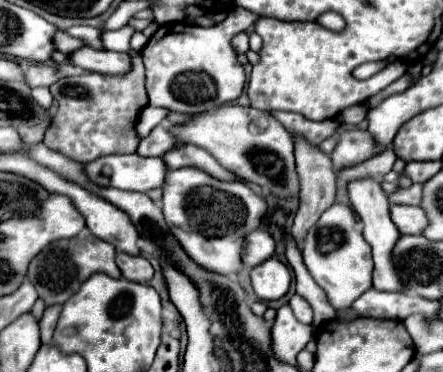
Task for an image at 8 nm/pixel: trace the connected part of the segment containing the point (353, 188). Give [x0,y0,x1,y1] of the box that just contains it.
[347,178,401,290]

